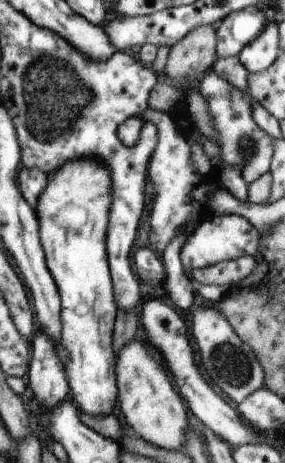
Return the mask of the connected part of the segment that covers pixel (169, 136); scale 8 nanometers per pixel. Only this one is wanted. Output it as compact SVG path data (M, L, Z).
M148 108L142 118L128 118L126 122L122 122L118 126L116 134L118 134L118 140L124 146L134 146L136 144L140 128L142 128L142 120L150 120L150 122L154 122L158 126L158 144L156 144L156 148L154 148L154 152L150 156L150 164L148 164L148 180L150 180L150 186L156 192L154 198L152 198L150 214L148 214L148 226L150 226L148 242L150 242L150 248L156 252L156 250L164 250L168 246L168 242L176 236L178 228L186 220L190 220L192 214L198 212L198 218L206 218L200 212L202 202L206 200L208 190L212 190L214 186L220 186L220 182L198 176L198 174L192 172L190 162L188 162L190 152L188 152L186 138L176 130L170 114L156 112L156 110Z

